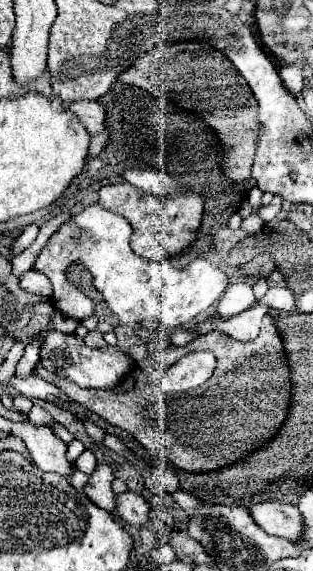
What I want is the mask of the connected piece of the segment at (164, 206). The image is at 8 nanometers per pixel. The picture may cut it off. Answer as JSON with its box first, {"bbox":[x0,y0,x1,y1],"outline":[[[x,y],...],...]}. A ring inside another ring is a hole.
{"bbox":[99,182,203,262],"outline":[[[123,182],[115,186],[103,186],[99,190],[99,204],[105,210],[121,214],[131,224],[133,228],[131,248],[137,256],[149,262],[169,260],[173,256],[179,256],[189,246],[193,246],[203,216],[203,198],[189,188],[181,188],[181,194],[175,198],[159,200],[151,194],[143,194],[133,184]]]}

